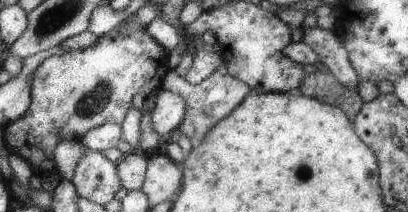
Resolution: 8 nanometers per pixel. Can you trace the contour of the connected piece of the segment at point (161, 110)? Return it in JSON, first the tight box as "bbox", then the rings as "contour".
{"bbox":[152,90,187,138],"contour":[[[166,90],[162,91],[152,111],[154,130],[160,134],[160,138],[181,126],[187,111],[187,104],[184,96]]]}

